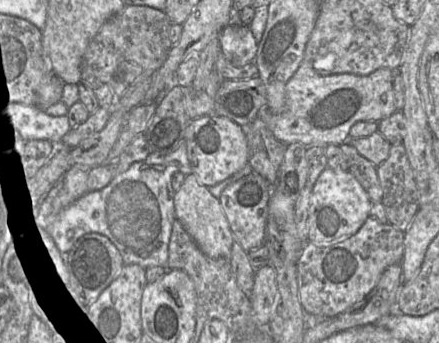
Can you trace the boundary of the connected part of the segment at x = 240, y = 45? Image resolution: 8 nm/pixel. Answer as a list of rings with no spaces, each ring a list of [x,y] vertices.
[[[233,20],[220,33],[221,51],[235,66],[254,63],[258,42],[249,26]]]

